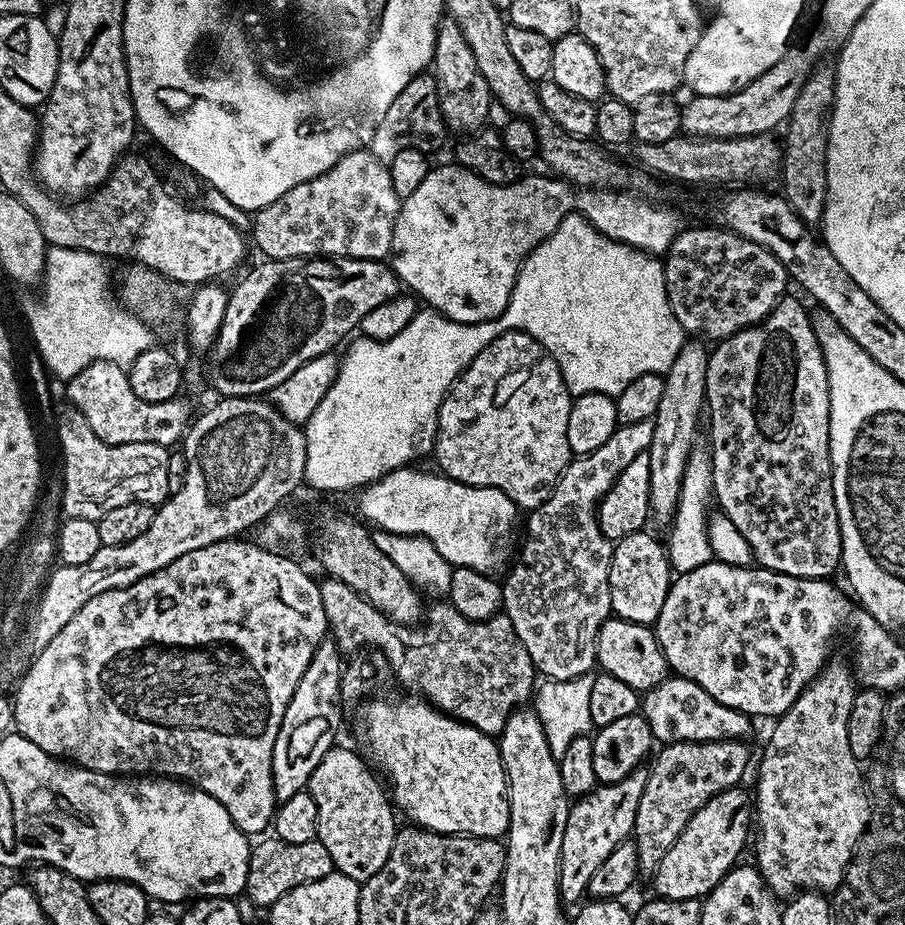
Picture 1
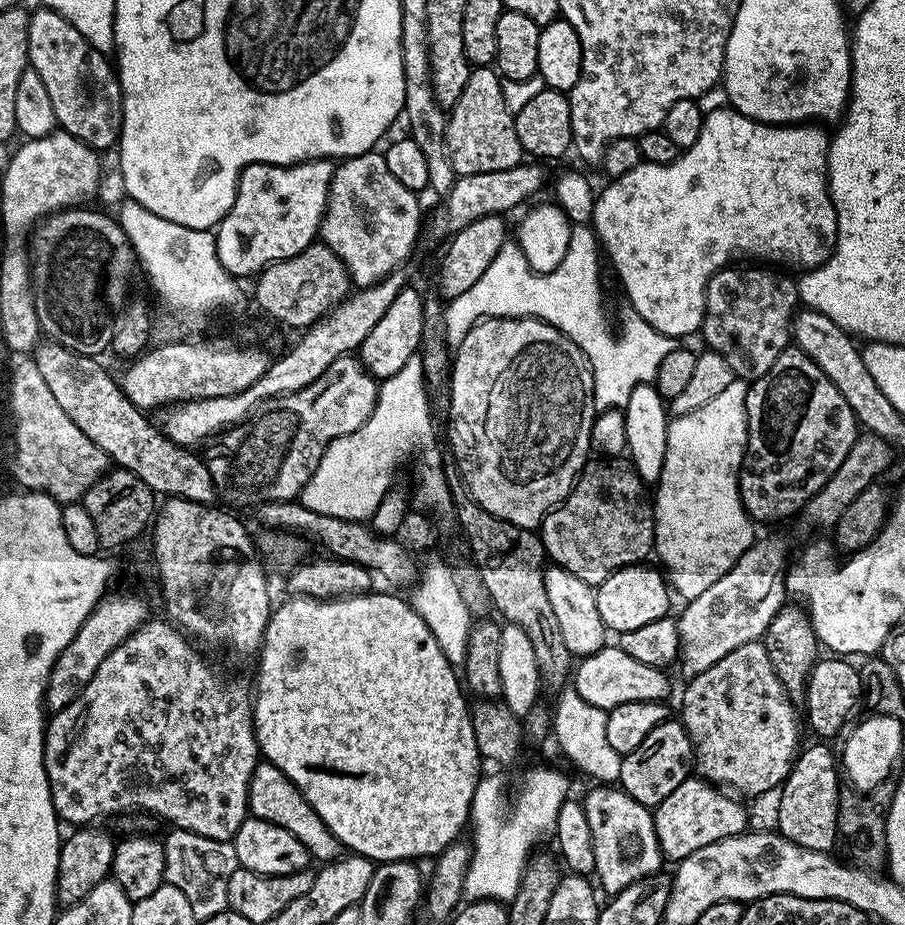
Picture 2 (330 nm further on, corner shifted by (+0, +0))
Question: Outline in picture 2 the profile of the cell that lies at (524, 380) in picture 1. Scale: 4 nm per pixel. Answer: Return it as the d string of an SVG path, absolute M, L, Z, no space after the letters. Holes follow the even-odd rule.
M514 316L482 320L468 331L466 338L462 338L460 344L455 345L448 397L450 398L450 406L446 413L448 444L452 447L453 458L456 459L455 471L459 472L461 480L468 488L468 494L476 500L482 510L488 511L499 519L513 523L516 527L531 530L539 529L545 516L556 505L562 503L569 492L572 491L572 485L575 484L577 476L580 475L590 456L592 422L598 415L598 409L594 402L592 368L588 364L588 359L584 357L582 349L570 337L564 336L544 320Z

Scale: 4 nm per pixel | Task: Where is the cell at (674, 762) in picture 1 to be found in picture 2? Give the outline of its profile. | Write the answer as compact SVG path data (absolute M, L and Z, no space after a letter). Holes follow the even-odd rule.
M755 640L746 642L746 646L738 646L738 650L730 650L726 658L718 658L710 670L702 670L702 674L691 677L685 684L688 685L680 700L678 719L694 749L695 775L741 797L760 796L763 792L775 793L788 777L788 771L801 751L802 720L796 717L797 705L789 700L788 691L782 686L778 674L774 674L774 666L770 666L763 643Z

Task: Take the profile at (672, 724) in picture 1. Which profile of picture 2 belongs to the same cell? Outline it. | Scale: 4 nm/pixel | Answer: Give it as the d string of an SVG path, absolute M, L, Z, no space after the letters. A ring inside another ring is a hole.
M605 646L602 650L583 657L575 665L574 687L577 694L586 698L586 702L590 702L590 706L598 706L605 710L617 708L626 702L646 702L647 700L664 702L669 699L667 697L668 678L665 674L664 668L655 668L646 662L638 662L638 658L630 658L630 654L626 654L626 650L622 650L618 646Z

